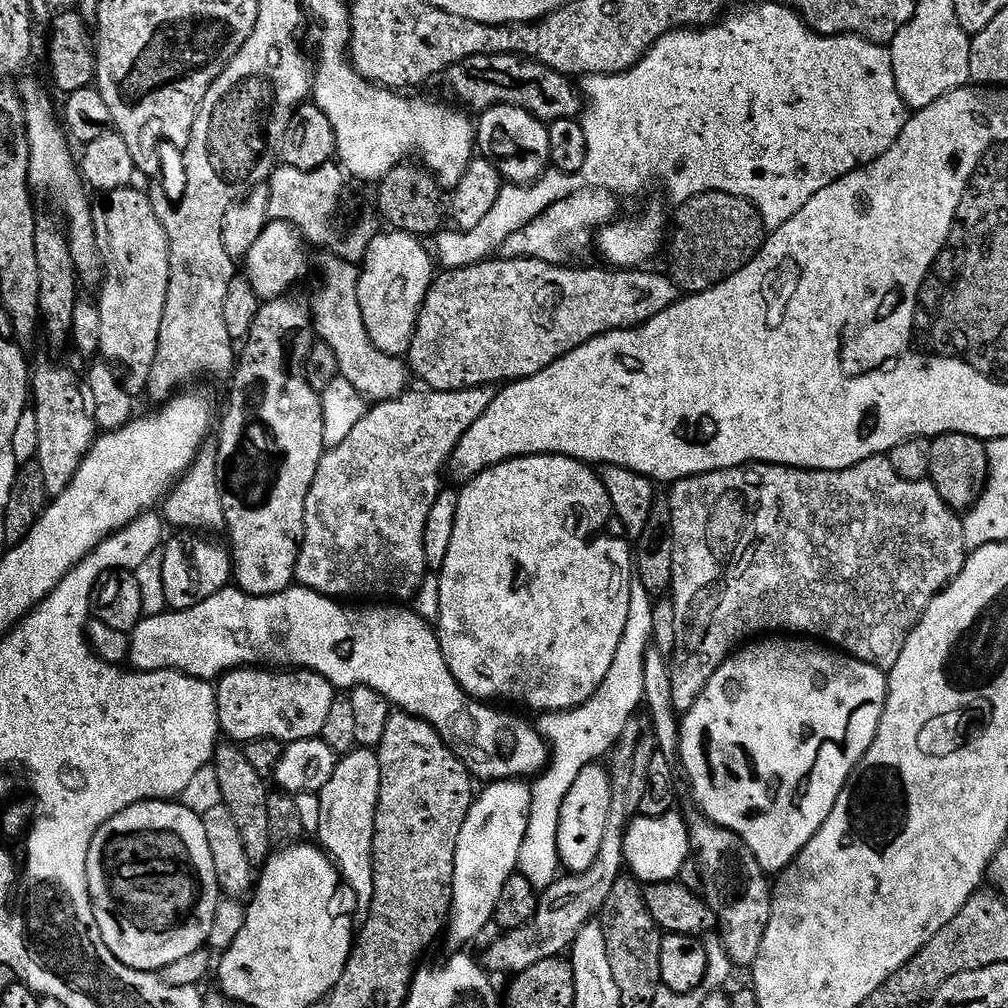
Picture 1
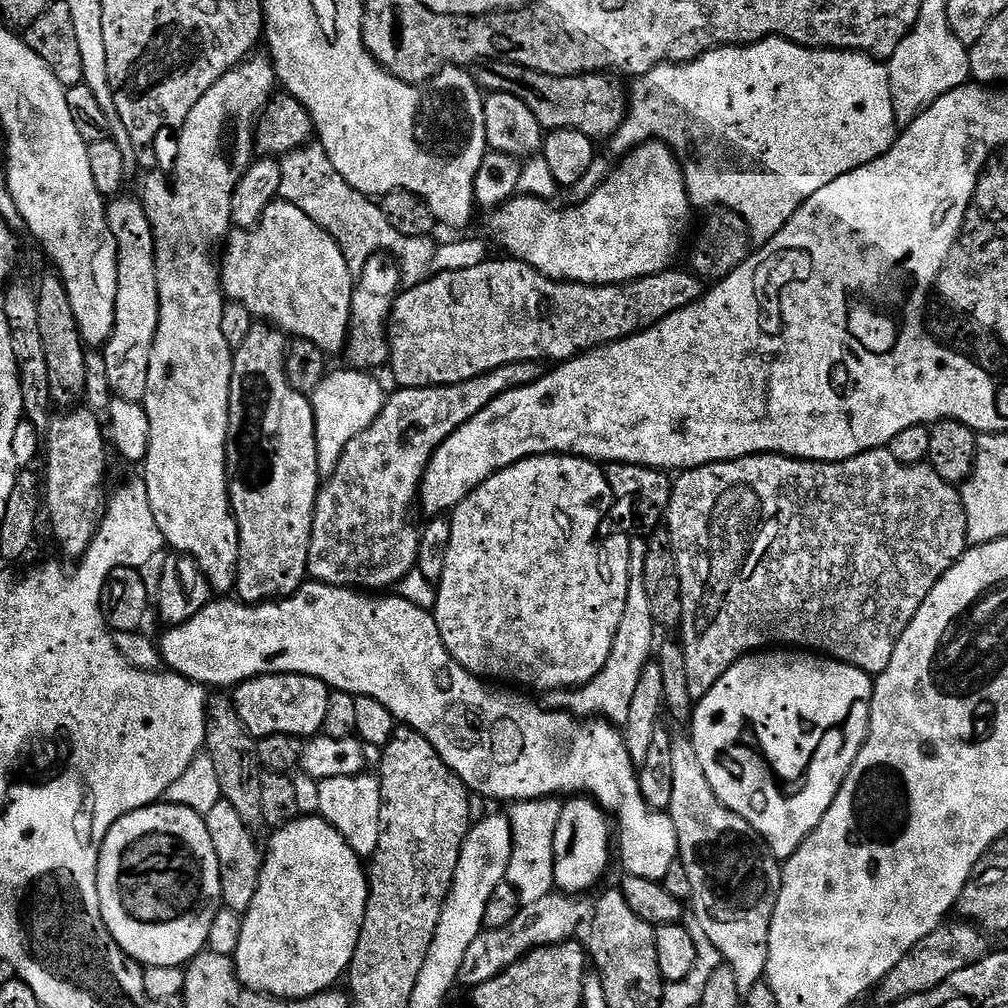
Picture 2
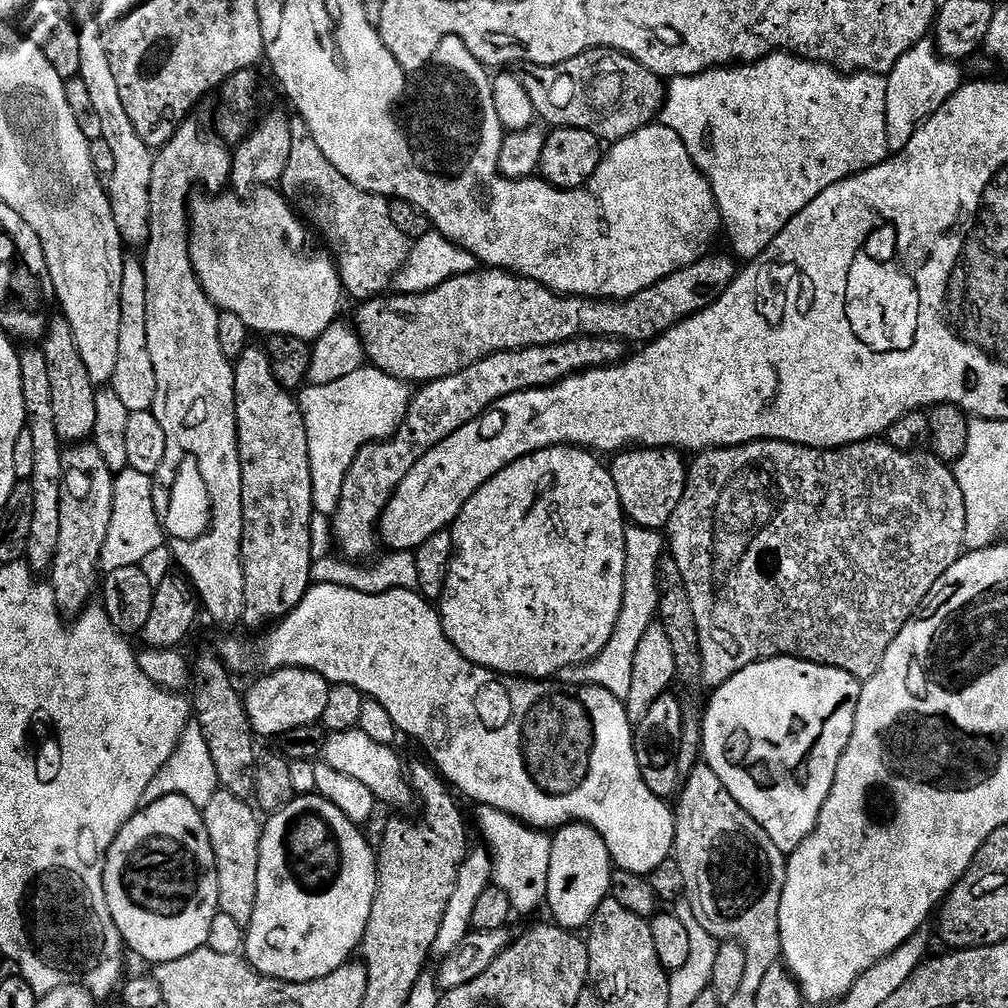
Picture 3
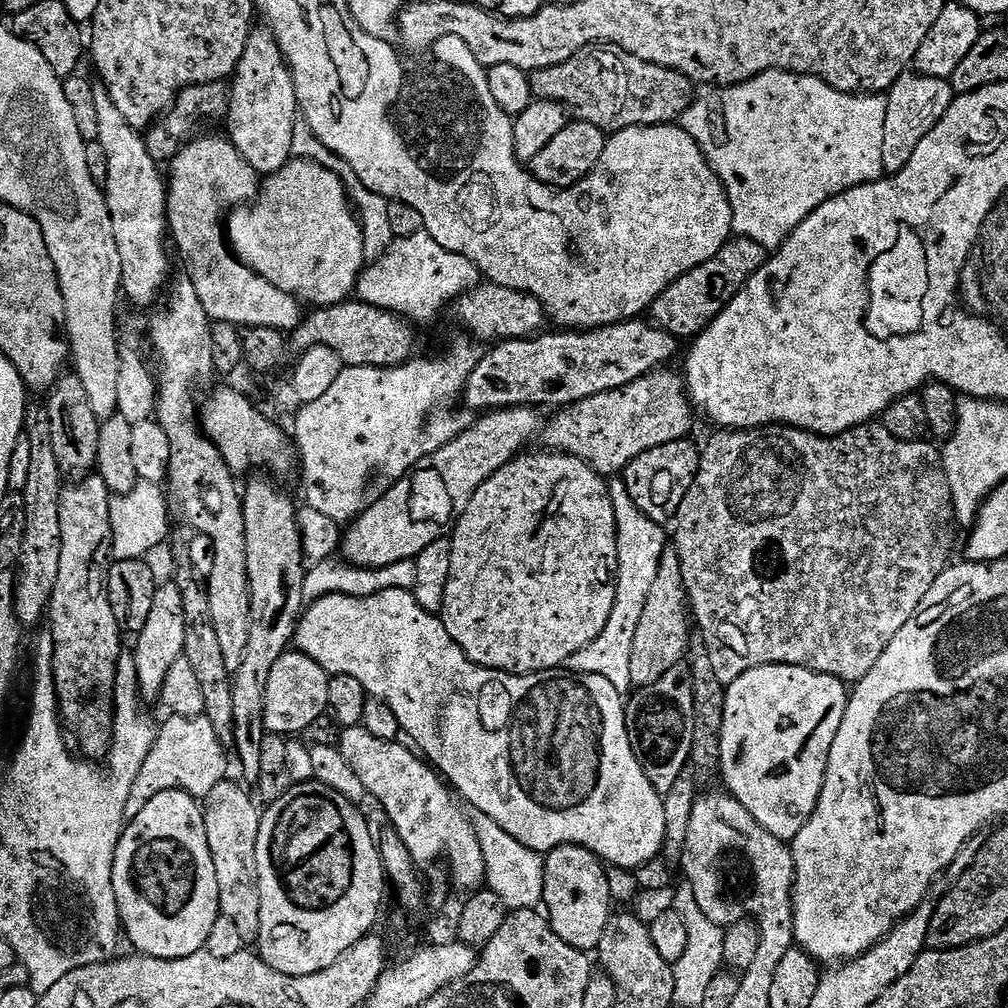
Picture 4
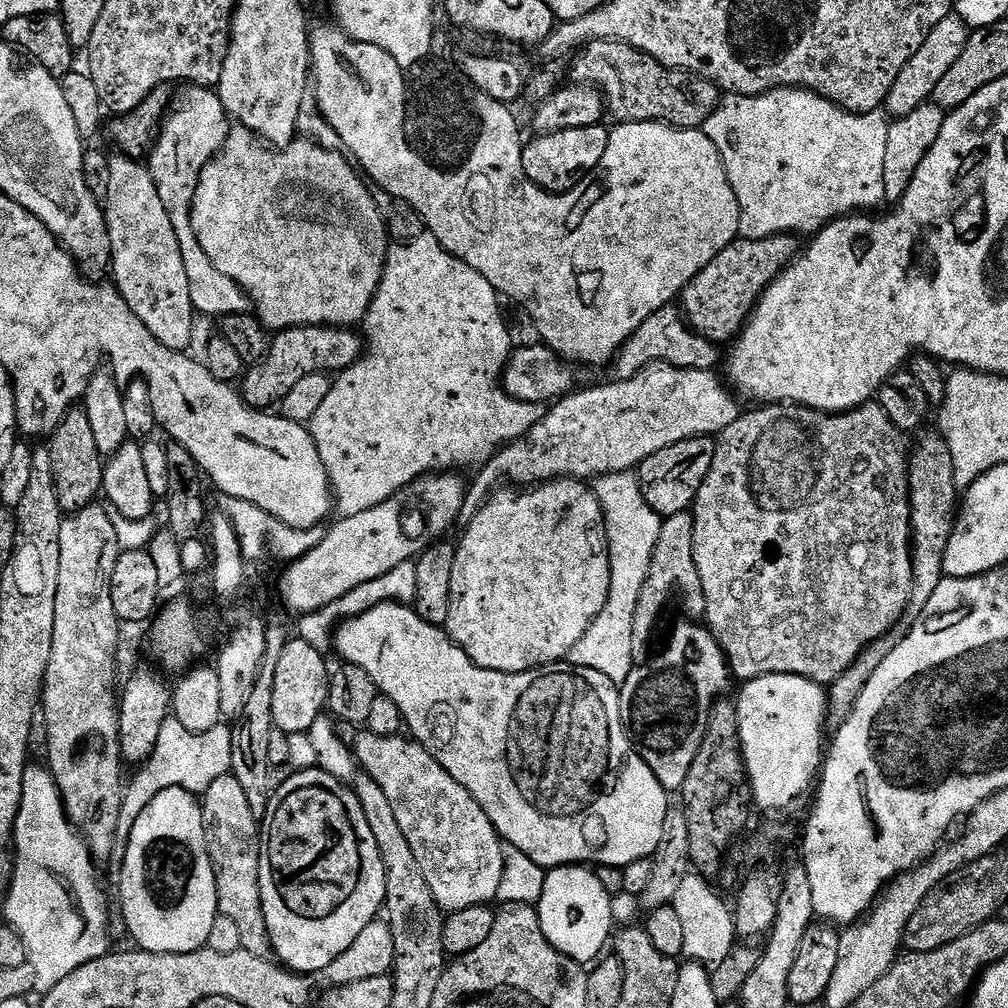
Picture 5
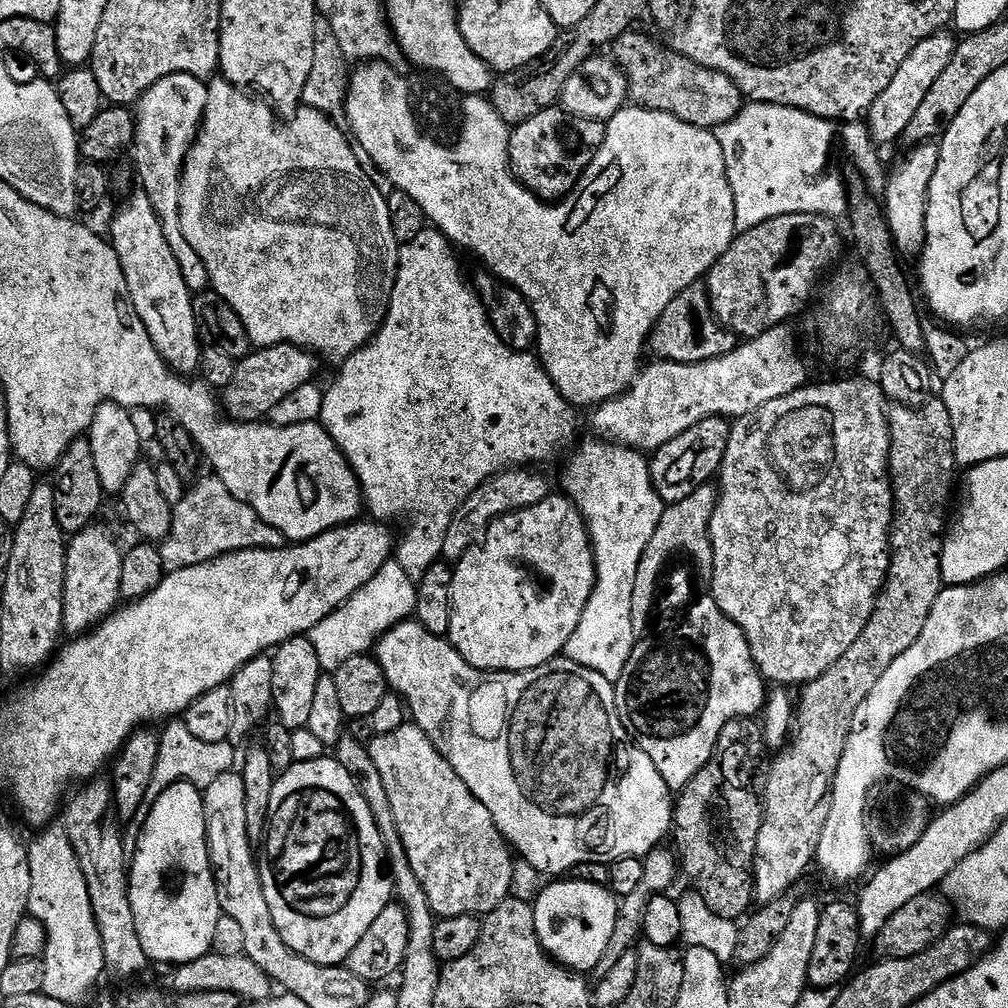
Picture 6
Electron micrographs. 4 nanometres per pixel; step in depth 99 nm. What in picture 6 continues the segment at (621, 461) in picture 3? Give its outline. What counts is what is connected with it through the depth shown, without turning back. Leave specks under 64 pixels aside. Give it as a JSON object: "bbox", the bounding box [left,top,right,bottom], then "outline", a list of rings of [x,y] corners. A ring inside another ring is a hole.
{"bbox":[649,417,732,505],"outline":[[[725,417],[706,418],[698,422],[698,426],[690,426],[686,434],[678,434],[678,438],[656,449],[649,461],[652,487],[662,497],[665,505],[677,504],[690,498],[694,490],[709,483],[719,473],[726,446],[730,442],[731,429],[732,424]]]}

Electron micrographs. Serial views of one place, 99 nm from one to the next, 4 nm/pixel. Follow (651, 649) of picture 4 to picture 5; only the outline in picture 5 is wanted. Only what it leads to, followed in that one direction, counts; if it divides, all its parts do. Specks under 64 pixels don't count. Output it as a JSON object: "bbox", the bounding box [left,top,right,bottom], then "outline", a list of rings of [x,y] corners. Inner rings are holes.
{"bbox":[633,511,706,661],"outline":[[[691,511],[679,512],[667,517],[660,525],[658,546],[654,546],[654,558],[650,562],[650,574],[646,574],[646,583],[642,586],[642,595],[638,597],[638,611],[634,614],[634,654],[633,661],[645,659],[648,639],[664,612],[664,607],[677,596],[684,607],[685,617],[700,618],[706,610],[706,594],[702,590],[702,578],[694,566],[694,518]]]}

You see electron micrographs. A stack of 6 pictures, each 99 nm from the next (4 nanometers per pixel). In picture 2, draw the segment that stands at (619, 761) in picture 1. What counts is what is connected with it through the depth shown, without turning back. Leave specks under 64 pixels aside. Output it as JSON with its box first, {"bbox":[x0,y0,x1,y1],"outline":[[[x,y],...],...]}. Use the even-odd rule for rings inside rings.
{"bbox":[459,890,594,986],"outline":[[[554,890],[539,902],[523,905],[518,914],[506,926],[489,928],[478,934],[474,942],[470,942],[470,950],[466,950],[466,958],[462,958],[462,970],[459,983],[475,986],[482,982],[490,982],[498,974],[502,974],[514,962],[518,962],[535,948],[545,948],[560,944],[563,940],[571,940],[577,935],[580,927],[585,927],[586,921],[594,911],[593,901],[580,894],[569,894]]]}

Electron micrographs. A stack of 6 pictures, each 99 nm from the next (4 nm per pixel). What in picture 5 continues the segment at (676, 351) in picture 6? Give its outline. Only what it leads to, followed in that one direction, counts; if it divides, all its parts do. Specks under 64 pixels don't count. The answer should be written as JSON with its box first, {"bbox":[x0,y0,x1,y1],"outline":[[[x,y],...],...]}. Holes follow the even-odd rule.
{"bbox":[614,306,721,380],"outline":[[[666,306],[650,314],[650,318],[646,318],[646,322],[642,322],[642,326],[638,326],[636,333],[620,347],[614,361],[614,369],[616,368],[614,376],[617,380],[629,380],[634,378],[634,374],[641,372],[647,364],[654,362],[666,362],[670,366],[679,368],[712,370],[717,367],[715,364],[719,360],[721,363],[721,349],[705,336],[697,334],[689,326],[688,321],[682,318],[679,307]]]}

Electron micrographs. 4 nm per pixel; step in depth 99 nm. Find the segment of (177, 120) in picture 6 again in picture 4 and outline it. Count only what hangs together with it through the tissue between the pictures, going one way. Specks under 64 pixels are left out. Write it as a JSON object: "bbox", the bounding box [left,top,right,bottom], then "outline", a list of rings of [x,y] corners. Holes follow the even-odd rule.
{"bbox":[166,135,302,330],"outline":[[[204,135],[191,140],[171,160],[166,172],[168,231],[175,251],[176,248],[180,251],[183,271],[194,282],[198,302],[202,302],[202,310],[206,310],[213,322],[230,322],[241,330],[254,326],[296,328],[302,319],[301,301],[250,270],[230,250],[226,239],[225,220],[229,211],[256,199],[261,177],[238,154],[227,135]]]}

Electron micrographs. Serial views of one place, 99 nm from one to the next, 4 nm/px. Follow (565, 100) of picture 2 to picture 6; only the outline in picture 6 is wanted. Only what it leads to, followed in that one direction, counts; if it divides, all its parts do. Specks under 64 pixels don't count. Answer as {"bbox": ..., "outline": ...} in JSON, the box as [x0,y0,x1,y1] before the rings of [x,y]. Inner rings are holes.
{"bbox":[610,30,740,130],"outline":[[[639,30],[619,36],[610,45],[610,56],[628,79],[628,98],[635,107],[665,112],[690,126],[709,130],[721,128],[740,113],[740,91],[726,74],[698,66],[698,62],[686,58],[679,50],[671,52]]]}

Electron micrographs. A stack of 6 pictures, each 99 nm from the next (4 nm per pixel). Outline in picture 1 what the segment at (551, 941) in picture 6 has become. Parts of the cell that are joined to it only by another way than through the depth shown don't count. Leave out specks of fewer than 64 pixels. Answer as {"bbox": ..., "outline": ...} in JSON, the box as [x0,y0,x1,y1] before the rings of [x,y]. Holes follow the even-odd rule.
{"bbox":[559,762,612,873],"outline":[[[600,762],[586,766],[582,774],[578,774],[578,782],[570,786],[566,802],[562,802],[562,818],[559,822],[560,862],[569,873],[585,872],[590,870],[590,866],[594,866],[602,850],[611,798],[612,777],[609,769]]]}

